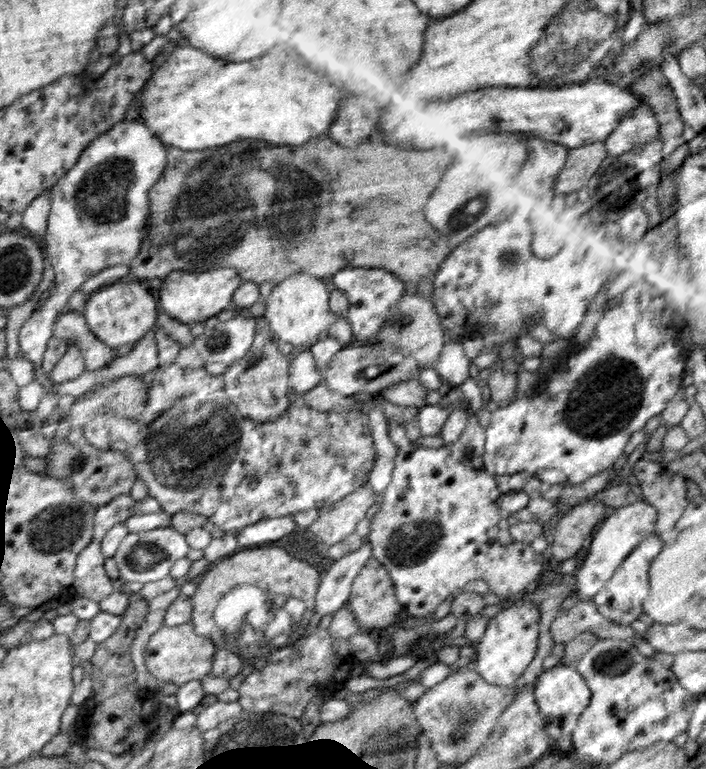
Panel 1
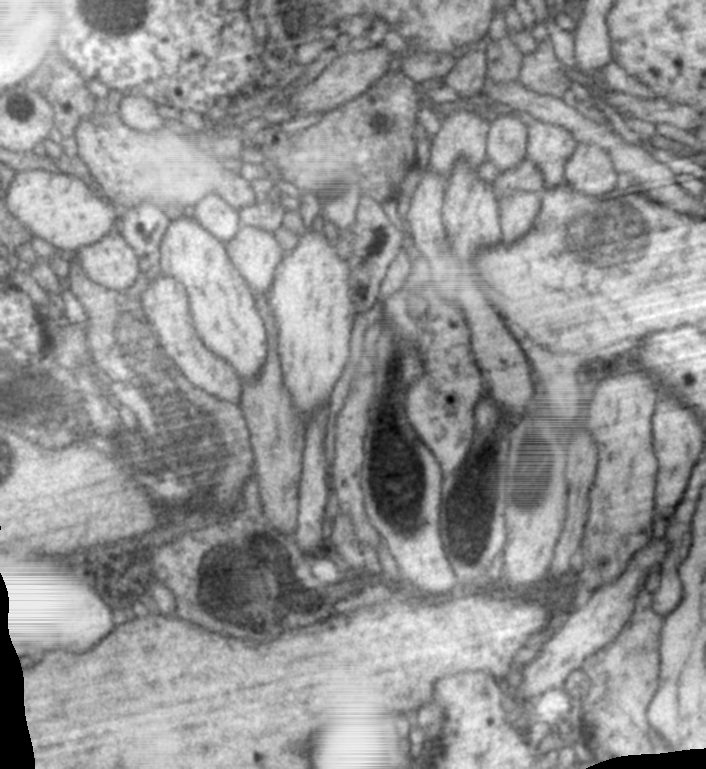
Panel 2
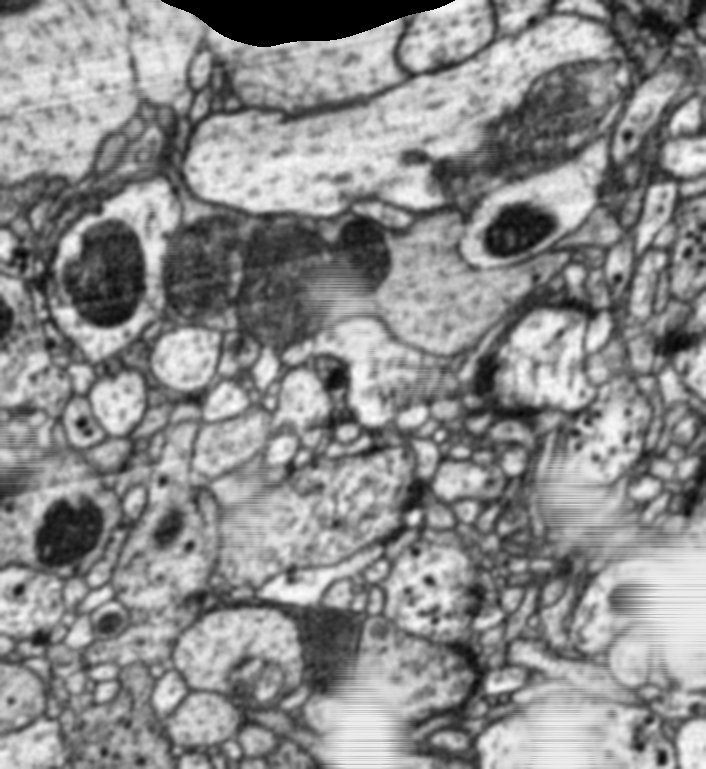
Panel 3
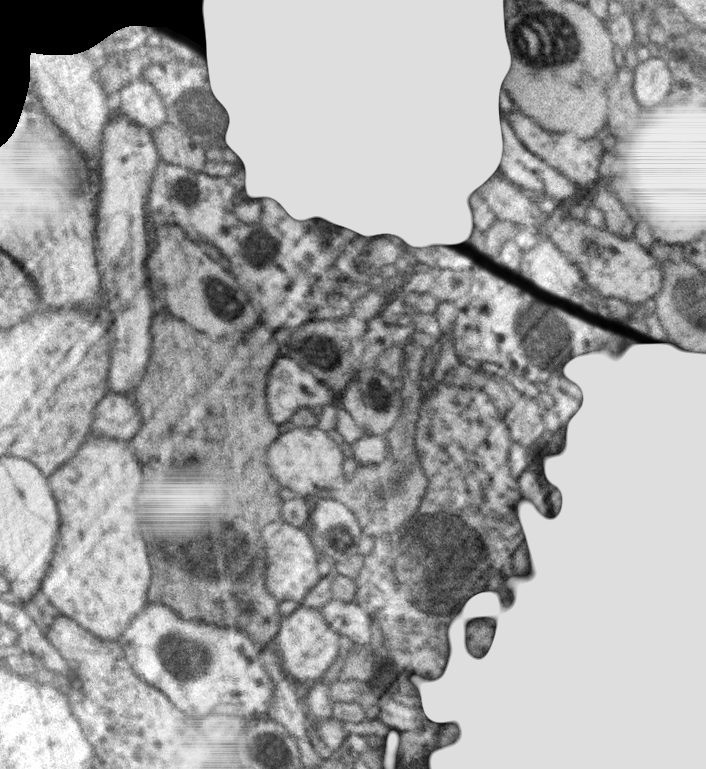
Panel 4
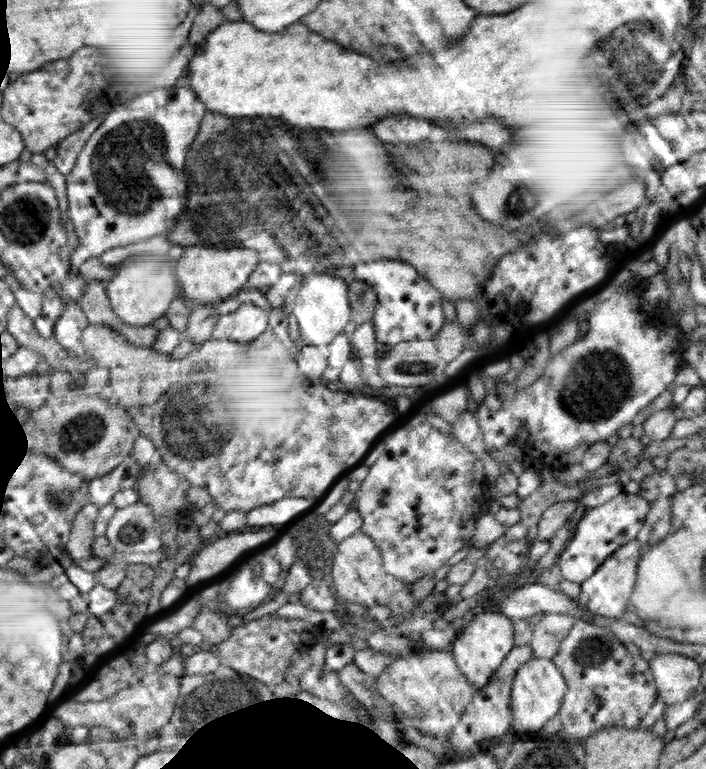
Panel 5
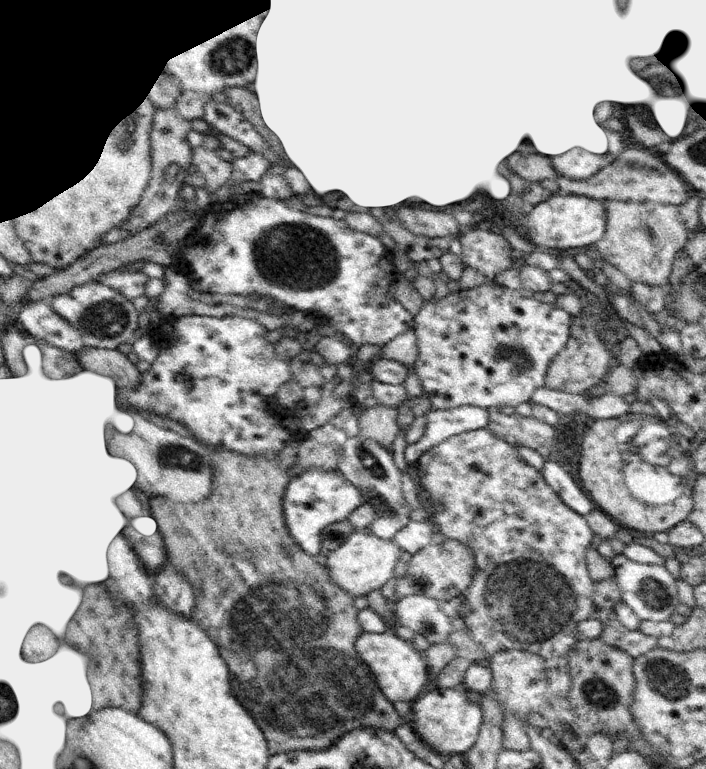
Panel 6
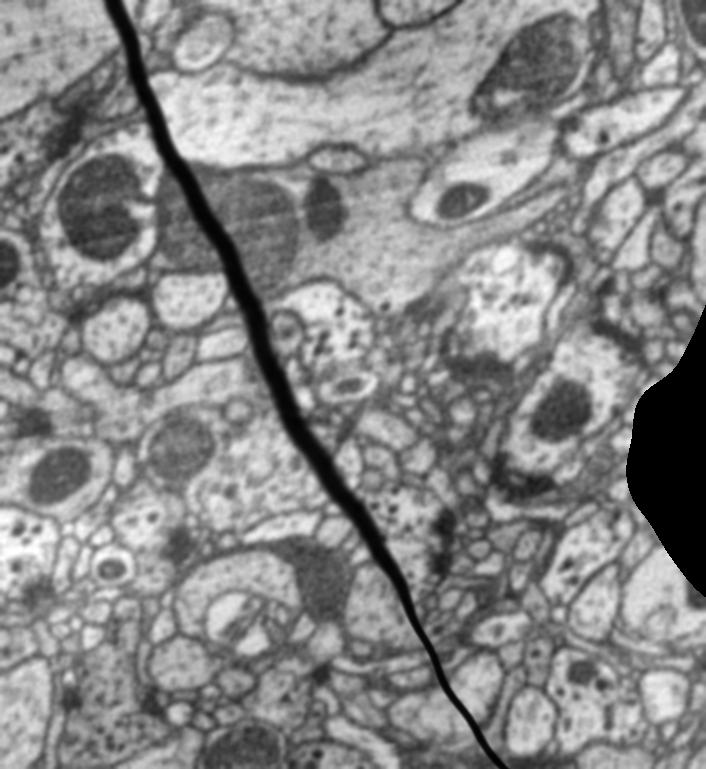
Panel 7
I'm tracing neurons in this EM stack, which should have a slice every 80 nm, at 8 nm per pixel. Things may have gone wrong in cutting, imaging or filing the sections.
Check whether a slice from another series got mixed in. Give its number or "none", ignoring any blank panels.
2

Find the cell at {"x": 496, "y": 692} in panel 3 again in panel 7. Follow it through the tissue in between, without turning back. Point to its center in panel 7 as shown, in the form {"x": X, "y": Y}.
{"x": 498, "y": 630}

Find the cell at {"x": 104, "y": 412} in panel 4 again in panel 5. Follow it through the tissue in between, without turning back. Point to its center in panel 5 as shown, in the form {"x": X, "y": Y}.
{"x": 394, "y": 129}

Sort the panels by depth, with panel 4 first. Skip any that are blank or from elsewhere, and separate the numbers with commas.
4, 1, 6, 5, 7, 3

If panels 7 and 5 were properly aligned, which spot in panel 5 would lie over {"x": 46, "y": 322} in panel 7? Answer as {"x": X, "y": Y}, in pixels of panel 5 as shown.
{"x": 74, "y": 281}

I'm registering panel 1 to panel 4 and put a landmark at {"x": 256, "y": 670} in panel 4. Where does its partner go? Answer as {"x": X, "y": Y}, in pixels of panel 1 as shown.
{"x": 93, "y": 259}

